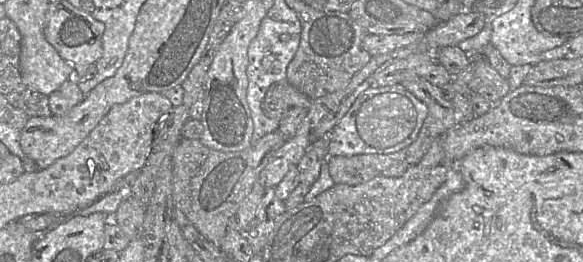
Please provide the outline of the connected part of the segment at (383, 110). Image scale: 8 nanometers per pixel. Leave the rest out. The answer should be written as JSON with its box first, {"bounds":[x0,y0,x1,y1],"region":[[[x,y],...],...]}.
{"bounds":[328,84,428,156],"region":[[[402,84],[372,86],[361,93],[328,136],[328,156],[391,154],[411,145],[428,115],[427,106]]]}

